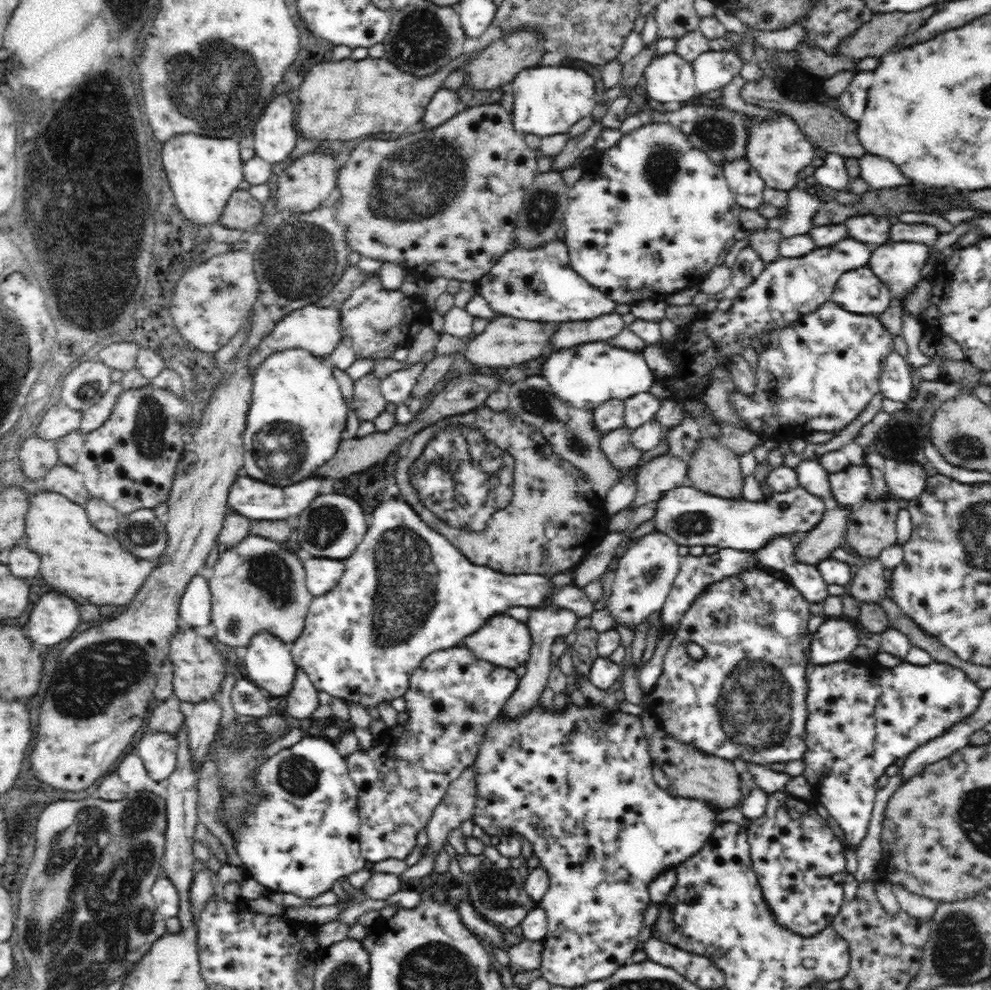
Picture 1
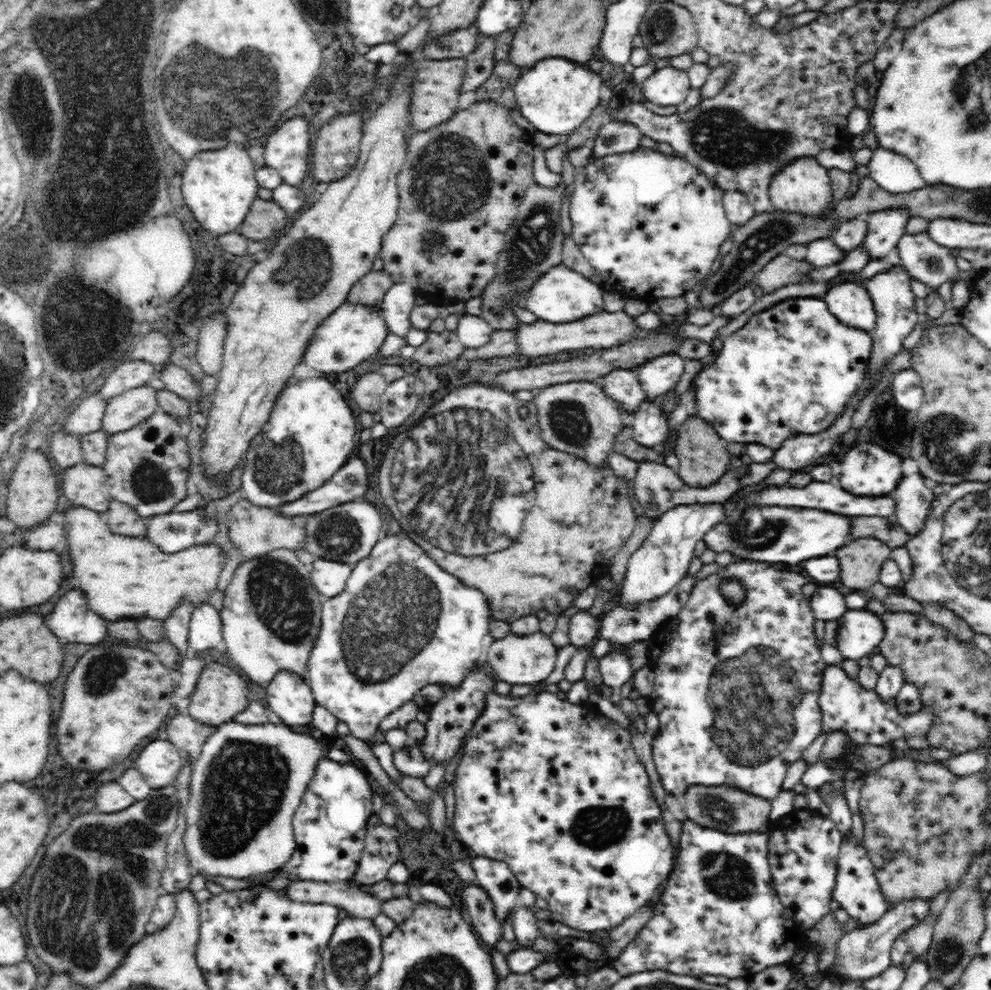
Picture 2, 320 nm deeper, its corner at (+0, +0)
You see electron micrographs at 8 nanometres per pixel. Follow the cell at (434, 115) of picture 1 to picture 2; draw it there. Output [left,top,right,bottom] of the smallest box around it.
[461,35,496,93]

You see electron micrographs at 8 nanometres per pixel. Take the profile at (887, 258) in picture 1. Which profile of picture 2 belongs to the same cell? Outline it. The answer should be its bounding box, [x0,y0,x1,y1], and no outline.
[864,264,921,392]

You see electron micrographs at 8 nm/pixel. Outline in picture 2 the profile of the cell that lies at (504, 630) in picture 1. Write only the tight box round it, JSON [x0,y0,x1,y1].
[487,631,559,685]

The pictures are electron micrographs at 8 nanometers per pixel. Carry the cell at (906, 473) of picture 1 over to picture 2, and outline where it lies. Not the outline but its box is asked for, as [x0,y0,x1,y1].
[891,474,935,536]

